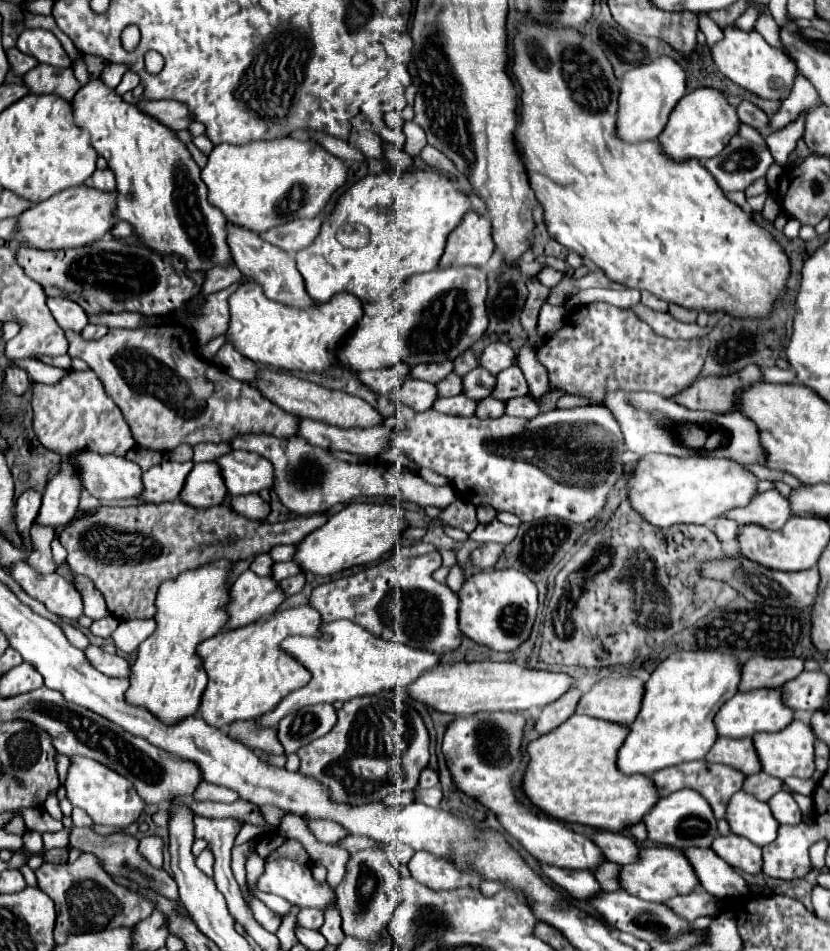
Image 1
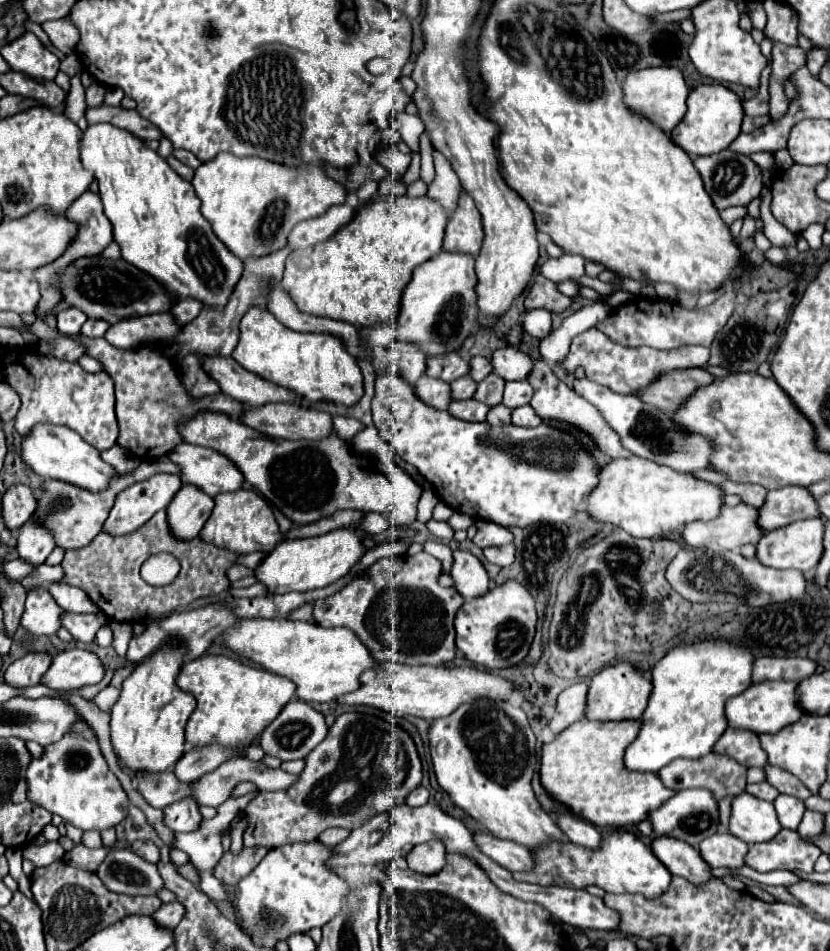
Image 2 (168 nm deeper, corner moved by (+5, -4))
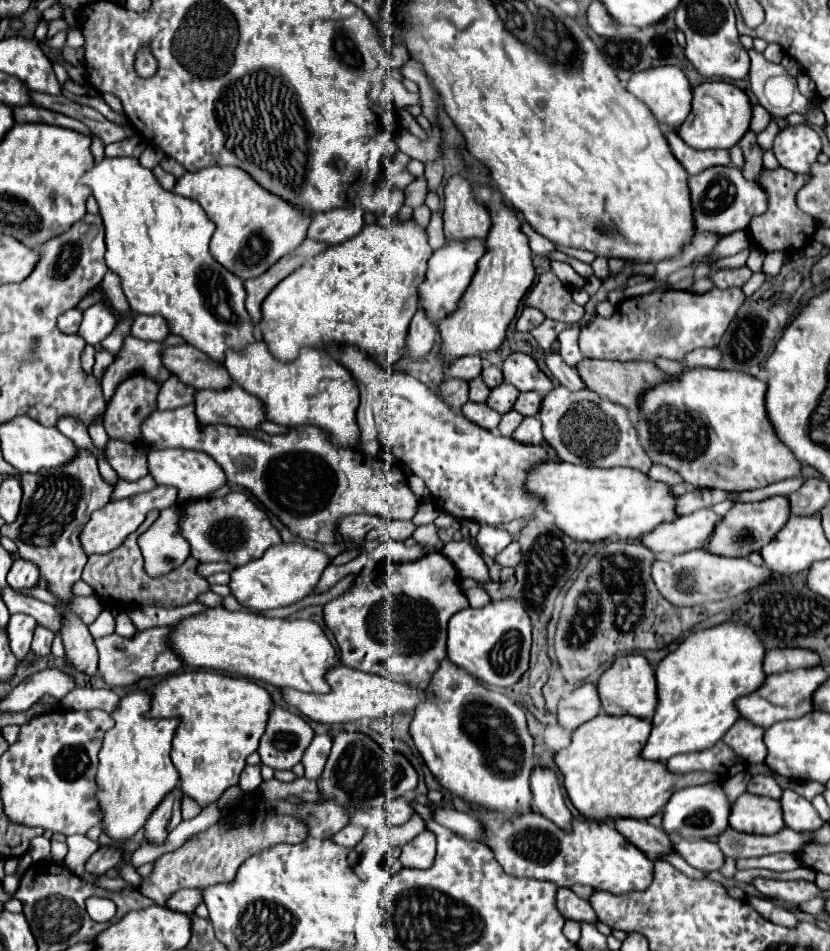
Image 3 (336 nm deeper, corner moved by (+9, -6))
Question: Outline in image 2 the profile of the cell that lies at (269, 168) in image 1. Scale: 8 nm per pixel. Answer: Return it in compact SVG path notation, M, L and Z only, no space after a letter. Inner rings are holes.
M227 152L201 164L191 184L201 198L203 216L211 222L213 232L241 260L283 248L295 224L343 204L348 194L321 166L283 166L281 162L239 158Z

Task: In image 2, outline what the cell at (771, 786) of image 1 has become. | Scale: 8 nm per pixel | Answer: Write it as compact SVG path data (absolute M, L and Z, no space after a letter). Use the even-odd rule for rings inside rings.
M759 782L759 784L747 784L747 788L745 788L749 794L753 794L753 796L757 796L757 798L761 798L761 800L765 800L765 802L773 802L777 796L779 796L779 792L777 792L777 788L773 788L769 782Z

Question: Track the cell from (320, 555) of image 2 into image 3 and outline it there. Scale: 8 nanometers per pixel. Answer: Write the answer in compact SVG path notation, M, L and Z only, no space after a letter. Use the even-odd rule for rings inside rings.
M279 544L271 546L261 558L239 566L231 572L229 588L231 596L241 604L255 612L265 612L273 608L283 608L299 602L307 594L311 594L313 586L317 584L321 572L327 568L329 558L315 548L305 544Z

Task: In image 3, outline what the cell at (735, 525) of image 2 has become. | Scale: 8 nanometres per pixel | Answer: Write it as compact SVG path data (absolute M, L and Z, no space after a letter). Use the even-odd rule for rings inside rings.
M709 508L695 510L687 516L675 518L673 522L659 524L659 528L647 532L641 538L641 544L649 548L655 556L691 552L695 548L701 548L701 544L709 538L709 532L713 532L719 520L721 516L717 516Z

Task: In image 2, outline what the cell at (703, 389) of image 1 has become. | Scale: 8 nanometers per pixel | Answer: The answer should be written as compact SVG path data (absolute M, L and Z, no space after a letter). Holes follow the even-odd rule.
M705 368L673 370L645 390L639 390L637 396L641 396L647 404L671 414L681 408L687 398L695 394L695 390L699 390L701 386L709 386L713 380L713 374L709 374Z

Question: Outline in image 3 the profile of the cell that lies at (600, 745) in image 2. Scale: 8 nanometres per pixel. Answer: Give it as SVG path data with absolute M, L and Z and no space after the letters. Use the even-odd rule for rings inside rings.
M601 712L573 732L571 746L557 752L555 764L565 776L565 790L569 794L569 800L585 818L647 820L667 804L675 790L693 784L715 782L715 776L711 776L711 772L689 772L675 776L673 772L667 772L665 764L643 760L639 756L639 750L647 742L649 732L651 720L637 716L615 718Z

